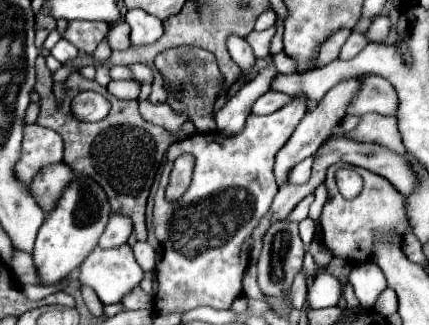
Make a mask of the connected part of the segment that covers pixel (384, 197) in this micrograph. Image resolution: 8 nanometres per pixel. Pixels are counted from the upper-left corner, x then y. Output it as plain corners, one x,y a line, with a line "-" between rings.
333,165
327,171
327,189
329,189
329,199
321,211
321,227
323,227
323,237
321,243
335,255
341,257
343,261
347,261
349,265
359,265
363,261
373,261
371,257
373,247
375,247
375,237
377,235
389,235
389,233
397,233
403,235
405,231
411,229
409,225
409,217
405,213
405,195
401,195
387,179
383,179
377,173
371,173
367,169
361,169
361,177
365,181
363,191
347,201
343,199
343,195
339,193
337,185
335,185
335,171
343,167
343,165

